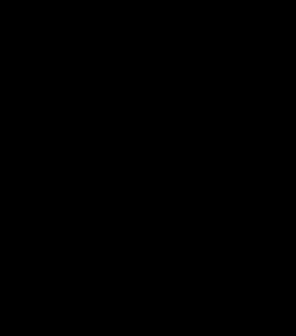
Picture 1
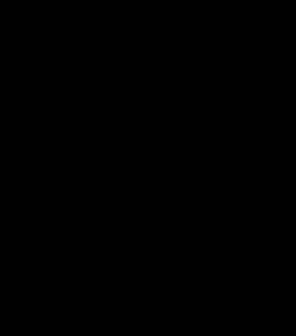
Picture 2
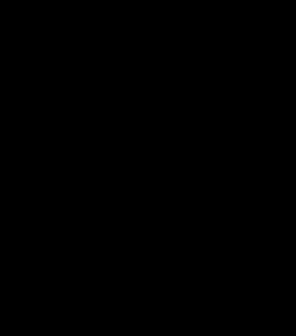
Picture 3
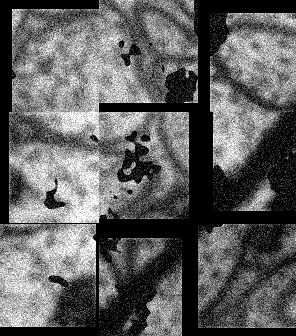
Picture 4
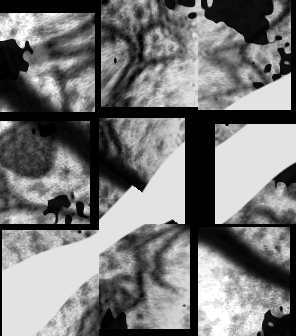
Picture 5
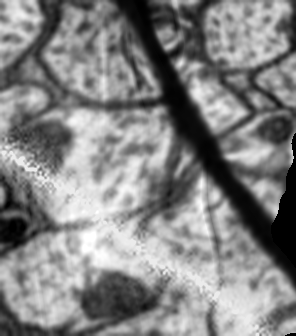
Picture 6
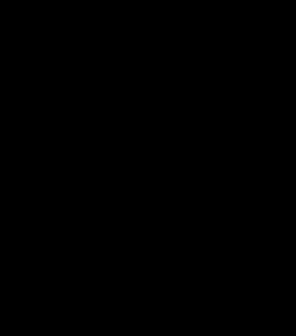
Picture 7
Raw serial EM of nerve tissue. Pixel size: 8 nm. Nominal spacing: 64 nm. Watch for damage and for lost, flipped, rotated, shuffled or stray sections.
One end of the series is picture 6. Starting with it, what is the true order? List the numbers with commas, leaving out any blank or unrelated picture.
6, 5, 4

